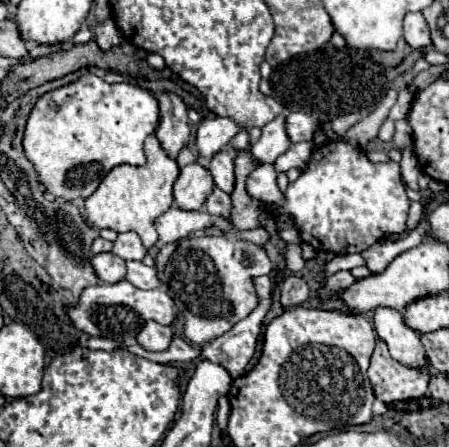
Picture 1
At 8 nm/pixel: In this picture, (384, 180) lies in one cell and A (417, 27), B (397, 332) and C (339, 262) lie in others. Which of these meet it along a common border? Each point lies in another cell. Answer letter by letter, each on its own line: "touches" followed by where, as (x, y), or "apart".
A: apart
B: apart
C: touches (346, 253)

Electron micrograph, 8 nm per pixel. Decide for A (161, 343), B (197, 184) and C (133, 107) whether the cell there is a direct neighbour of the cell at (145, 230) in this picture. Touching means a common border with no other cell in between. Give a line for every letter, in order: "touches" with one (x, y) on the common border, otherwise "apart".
A: apart
B: touches (172, 188)
C: touches (121, 164)

